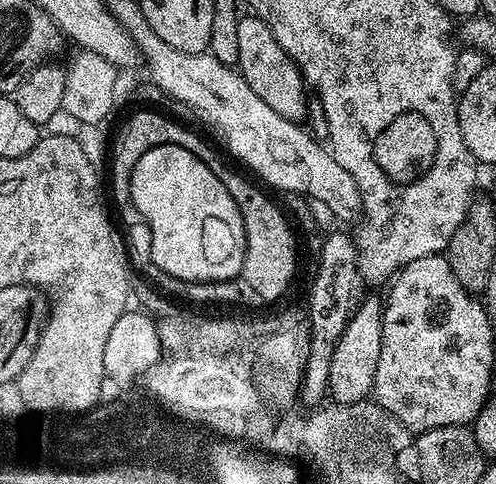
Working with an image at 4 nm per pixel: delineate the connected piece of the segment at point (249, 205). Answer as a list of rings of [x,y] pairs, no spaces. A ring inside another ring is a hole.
[[[136,109],[132,116],[120,127],[116,140],[112,143],[112,191],[118,198],[127,200],[132,189],[134,165],[142,157],[142,153],[150,153],[158,145],[173,143],[179,147],[190,149],[201,161],[214,172],[218,181],[226,185],[226,189],[234,197],[234,205],[238,205],[238,213],[242,213],[244,222],[244,269],[242,278],[246,285],[256,294],[257,300],[272,303],[280,299],[288,291],[292,278],[296,275],[296,235],[284,216],[284,211],[267,195],[263,186],[252,187],[251,178],[243,179],[232,167],[227,167],[220,160],[214,148],[208,147],[204,139],[199,139],[192,131],[187,131],[180,123],[167,119],[164,115],[151,115],[148,109]]]

